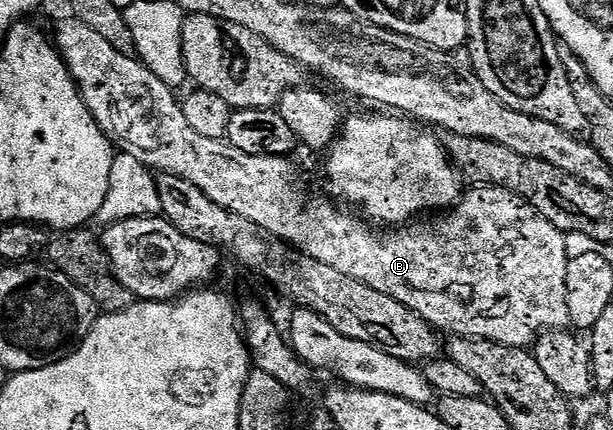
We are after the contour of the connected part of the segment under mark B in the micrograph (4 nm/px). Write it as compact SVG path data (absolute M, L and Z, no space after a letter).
M76 18L68 19L57 28L55 47L65 59L87 110L120 151L131 154L131 158L139 158L139 162L146 164L154 173L166 172L191 182L191 186L199 186L199 190L203 190L211 202L223 206L223 210L255 222L255 226L284 240L302 256L323 262L323 266L332 266L347 274L347 278L355 278L355 282L363 282L371 286L371 290L379 290L379 294L387 294L387 298L403 302L403 306L415 310L415 314L442 333L490 340L512 348L529 348L541 333L570 327L566 233L551 226L547 218L537 215L522 196L516 196L506 188L473 186L452 208L434 215L430 224L413 222L396 230L381 231L374 230L368 223L360 224L355 217L340 212L332 199L309 200L305 204L292 159L243 154L243 150L235 150L235 146L225 140L203 138L203 134L187 126L187 118L181 109L182 101L173 97L174 89L162 82L136 55L128 56L115 50L115 46L111 46L111 42L107 42L107 38L102 38L96 30L91 30L91 26Z

